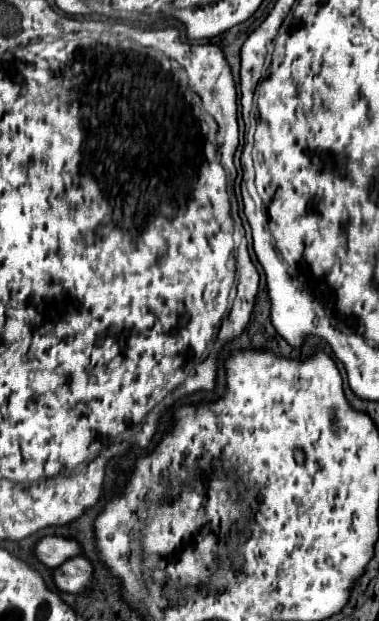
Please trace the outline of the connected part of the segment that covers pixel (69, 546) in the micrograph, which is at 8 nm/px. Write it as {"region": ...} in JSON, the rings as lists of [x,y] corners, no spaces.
{"region":[[[44,537],[36,545],[36,557],[46,565],[46,567],[60,567],[68,559],[74,559],[82,555],[82,547],[76,539],[66,539],[66,537]]]}

